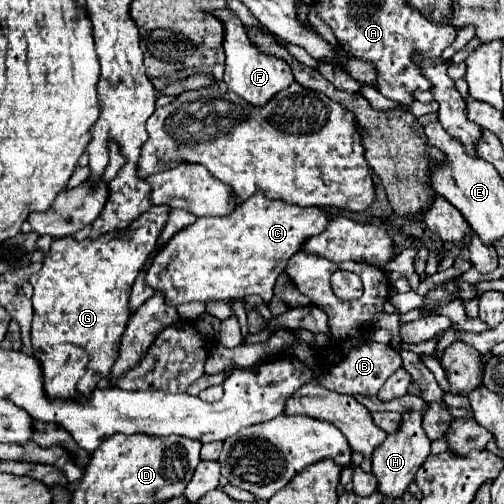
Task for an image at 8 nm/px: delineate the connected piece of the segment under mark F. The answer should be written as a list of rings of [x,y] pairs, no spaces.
[[[227,7],[217,9],[215,17],[221,19],[223,25],[225,25],[225,43],[223,43],[223,47],[225,47],[227,61],[225,61],[223,83],[227,85],[229,91],[237,93],[241,99],[245,99],[247,103],[251,103],[255,107],[263,107],[275,93],[287,89],[293,83],[293,73],[291,73],[289,65],[285,61],[277,59],[277,57],[261,53],[251,43],[251,39],[245,33],[243,23],[237,19],[237,15],[231,9],[227,9]]]

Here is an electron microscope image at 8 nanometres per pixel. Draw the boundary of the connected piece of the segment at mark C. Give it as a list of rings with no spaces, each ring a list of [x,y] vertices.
[[[255,193],[247,201],[235,207],[233,213],[225,217],[197,217],[195,223],[183,227],[179,233],[165,243],[151,263],[145,269],[145,281],[153,291],[163,293],[167,305],[185,305],[185,303],[209,303],[209,301],[223,301],[223,299],[241,299],[247,295],[259,297],[273,297],[273,285],[279,273],[283,273],[287,261],[301,249],[303,241],[311,235],[319,235],[327,225],[327,215],[319,207],[299,207],[289,205],[285,201],[275,201]]]

